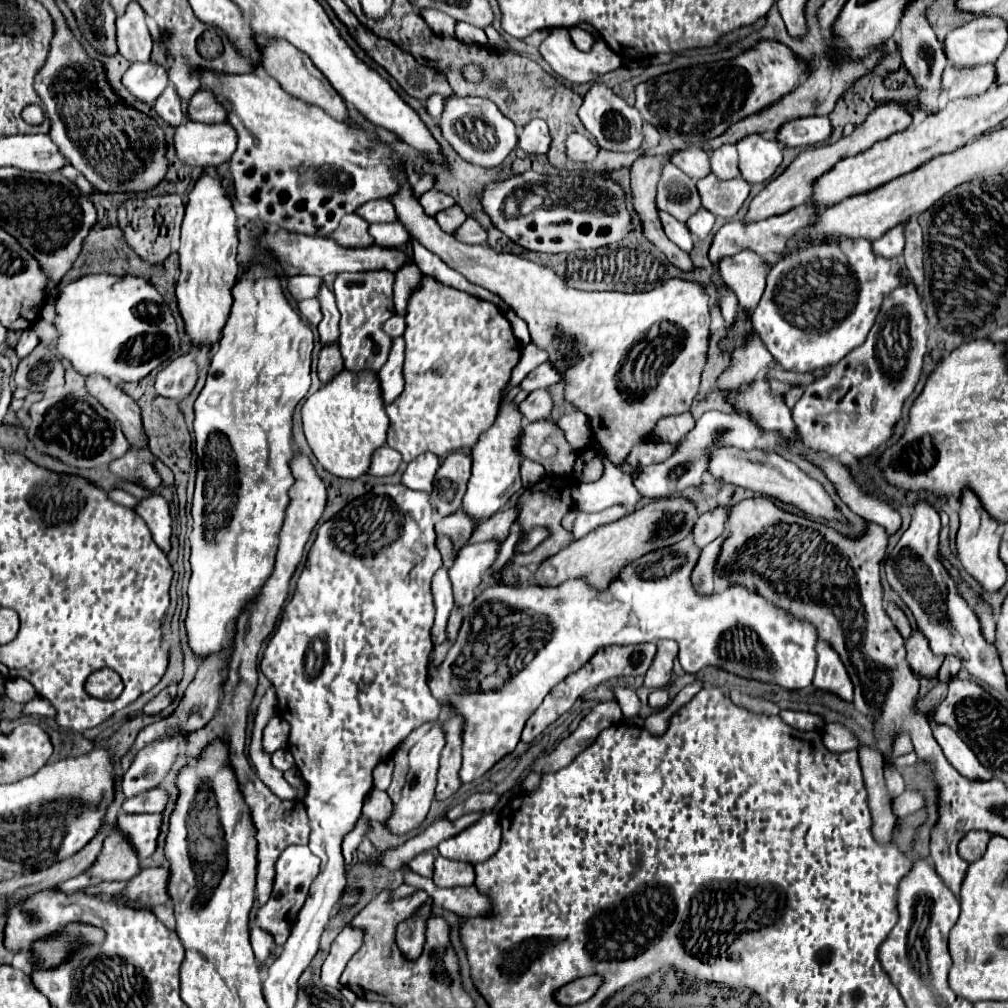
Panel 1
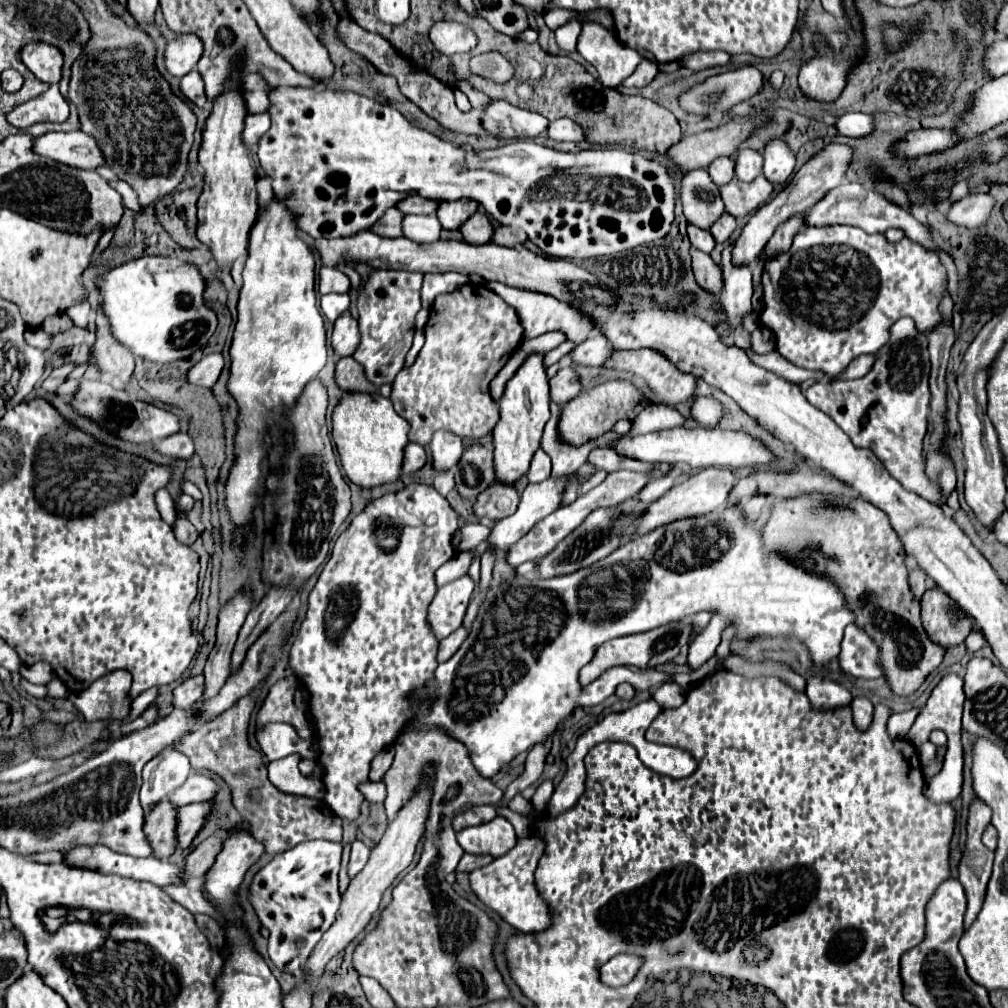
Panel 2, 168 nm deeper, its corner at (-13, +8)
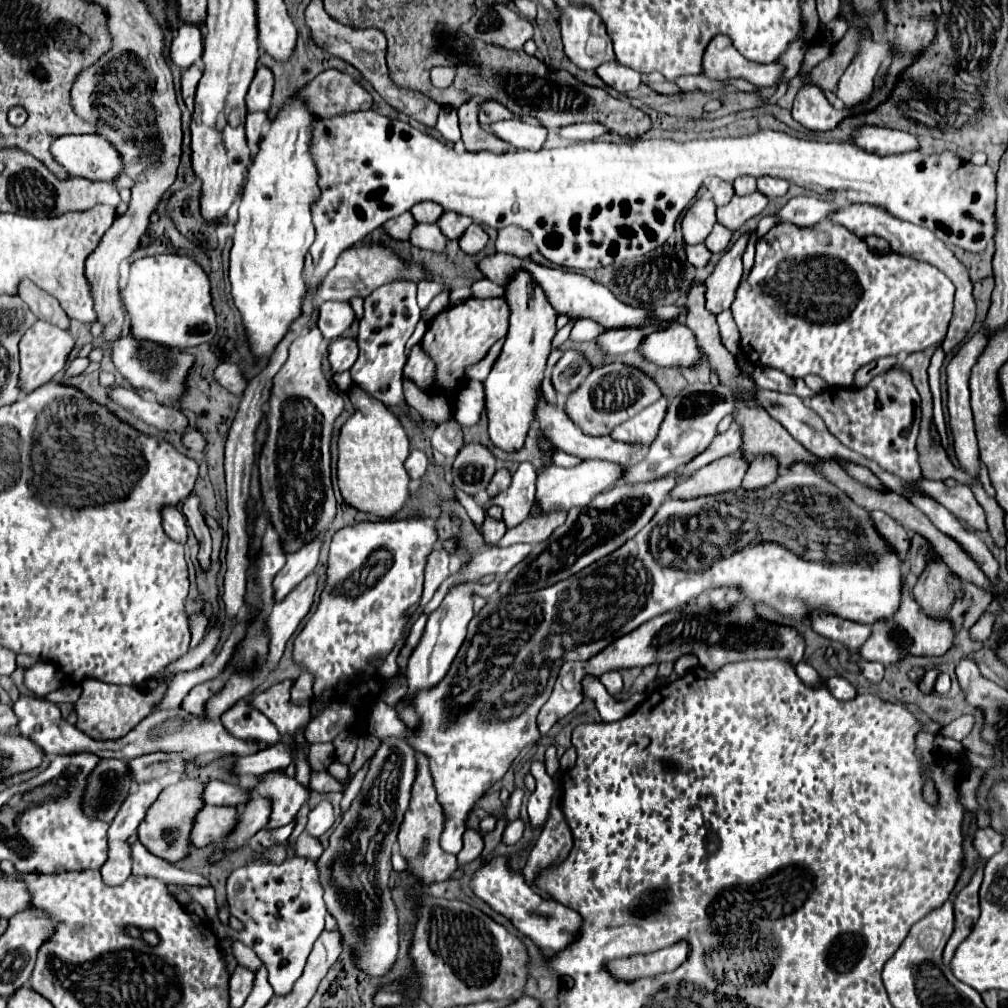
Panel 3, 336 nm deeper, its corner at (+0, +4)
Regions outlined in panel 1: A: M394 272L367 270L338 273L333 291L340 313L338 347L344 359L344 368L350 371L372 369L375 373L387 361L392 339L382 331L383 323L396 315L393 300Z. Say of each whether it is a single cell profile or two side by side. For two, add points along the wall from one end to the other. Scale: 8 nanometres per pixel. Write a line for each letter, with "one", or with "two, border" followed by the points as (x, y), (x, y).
A: one

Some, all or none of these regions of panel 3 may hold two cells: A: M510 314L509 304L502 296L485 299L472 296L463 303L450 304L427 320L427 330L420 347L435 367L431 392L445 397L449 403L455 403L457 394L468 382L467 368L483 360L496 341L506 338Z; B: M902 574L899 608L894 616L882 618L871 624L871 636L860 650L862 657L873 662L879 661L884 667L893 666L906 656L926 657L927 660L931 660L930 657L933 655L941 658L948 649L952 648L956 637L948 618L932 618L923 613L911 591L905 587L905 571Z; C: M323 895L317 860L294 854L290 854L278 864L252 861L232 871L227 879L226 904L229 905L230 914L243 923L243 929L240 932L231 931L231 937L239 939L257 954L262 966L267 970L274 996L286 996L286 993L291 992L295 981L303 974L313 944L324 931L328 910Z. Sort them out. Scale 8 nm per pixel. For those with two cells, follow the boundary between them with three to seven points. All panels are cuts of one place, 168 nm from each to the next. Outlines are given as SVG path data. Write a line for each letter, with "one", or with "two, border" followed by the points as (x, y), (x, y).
A: one
B: one
C: one

